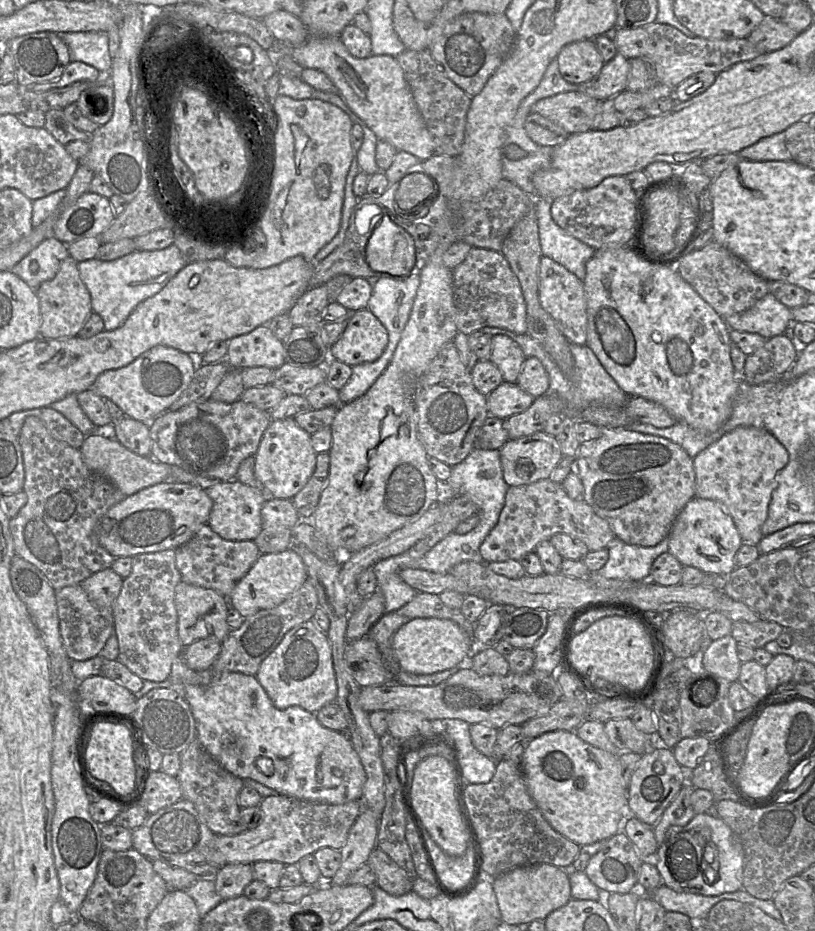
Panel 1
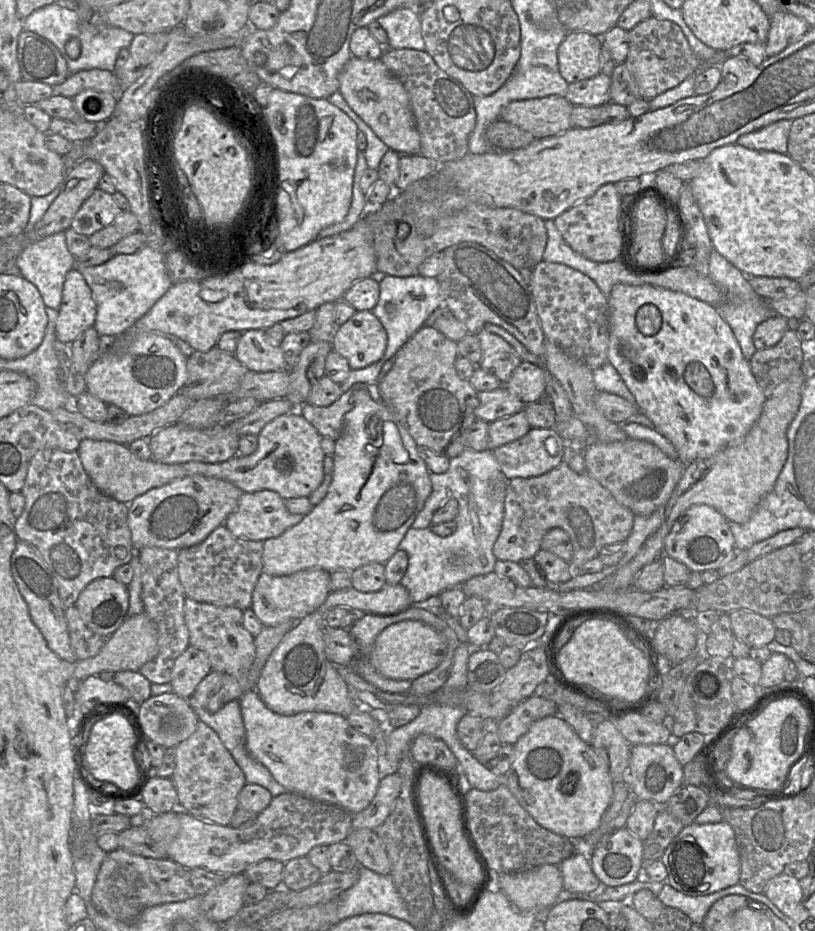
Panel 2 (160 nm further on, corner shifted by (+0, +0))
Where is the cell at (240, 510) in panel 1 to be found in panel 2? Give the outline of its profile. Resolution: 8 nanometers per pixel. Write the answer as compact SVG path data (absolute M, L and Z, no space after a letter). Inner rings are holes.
M261 490L251 493L243 492L236 510L227 517L224 525L238 538L264 542L269 538L280 536L303 518L303 515L290 513L285 507L285 499L278 493L271 490Z

